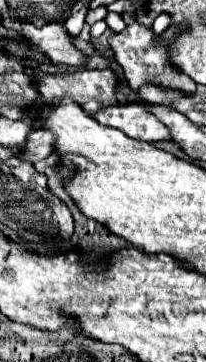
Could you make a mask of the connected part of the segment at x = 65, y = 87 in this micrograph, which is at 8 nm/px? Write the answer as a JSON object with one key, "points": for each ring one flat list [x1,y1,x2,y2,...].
{"points":[[83,70,75,74,59,74,39,78,37,88,45,100,59,100,69,96,83,106,87,114,99,112,109,104,121,104,117,98,119,76,113,70]]}

